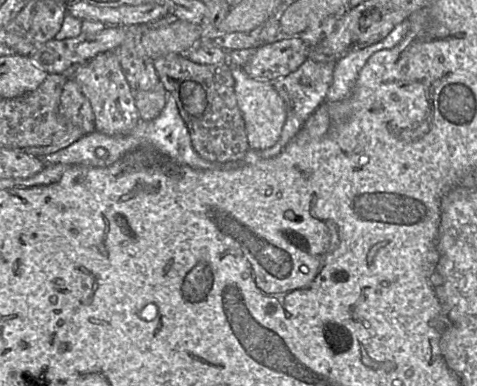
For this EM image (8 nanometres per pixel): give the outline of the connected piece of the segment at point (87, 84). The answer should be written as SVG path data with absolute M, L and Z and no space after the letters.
M118 48L97 54L75 72L70 80L75 81L89 100L94 113L94 131L109 136L129 133L140 119L135 92L129 85L118 57Z

